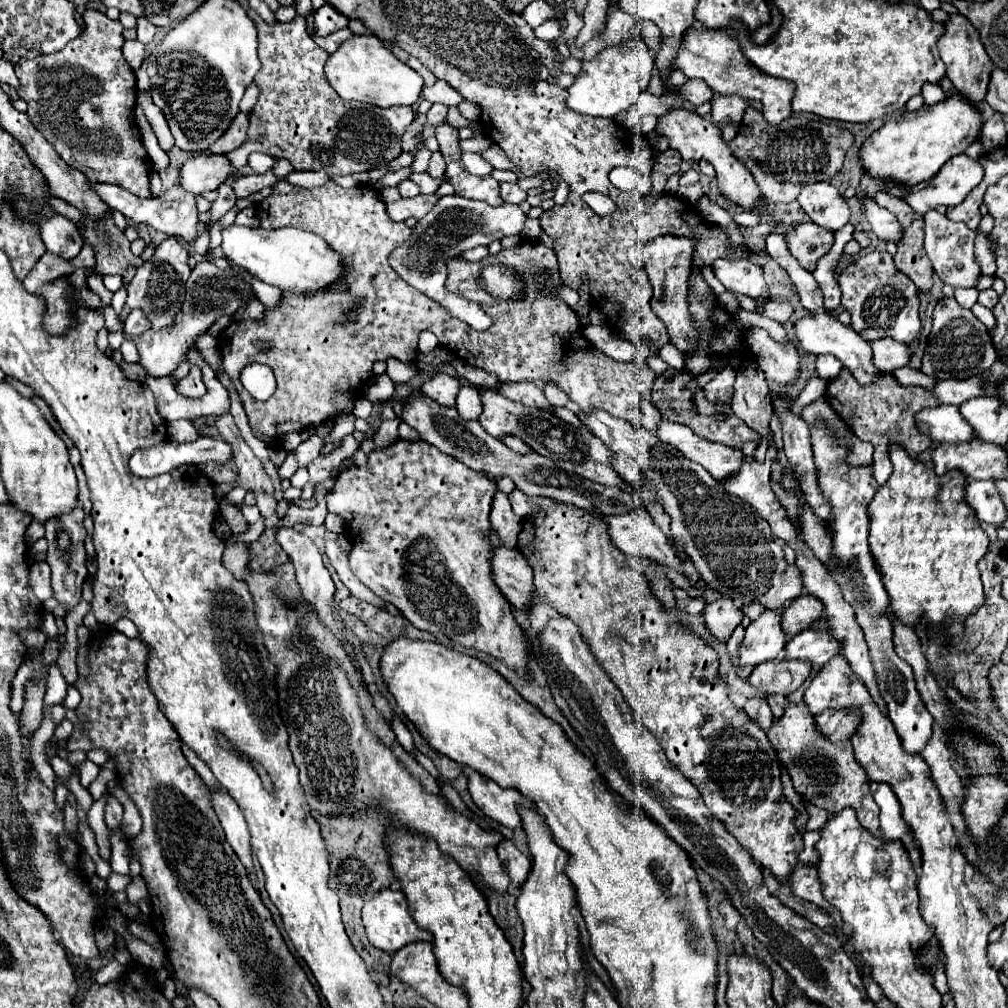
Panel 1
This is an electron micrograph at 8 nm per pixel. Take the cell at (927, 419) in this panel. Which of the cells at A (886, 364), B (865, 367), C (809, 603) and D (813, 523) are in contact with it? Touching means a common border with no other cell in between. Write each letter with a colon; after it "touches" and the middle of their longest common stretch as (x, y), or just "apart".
A: apart
B: apart
C: apart
D: apart

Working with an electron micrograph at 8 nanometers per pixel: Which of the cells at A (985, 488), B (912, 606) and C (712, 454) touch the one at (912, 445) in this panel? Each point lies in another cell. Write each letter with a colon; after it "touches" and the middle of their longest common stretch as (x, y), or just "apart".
A: apart
B: touches (891, 461)
C: apart

